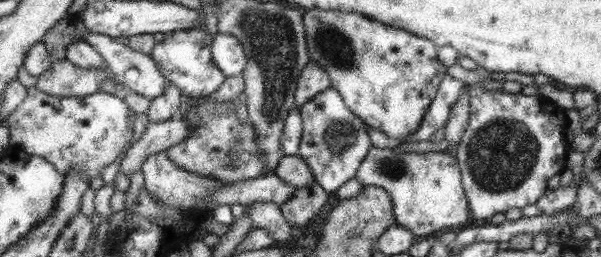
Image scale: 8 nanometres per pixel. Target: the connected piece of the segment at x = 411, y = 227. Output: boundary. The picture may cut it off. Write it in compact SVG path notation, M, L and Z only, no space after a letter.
M393 144L384 149L372 146L360 163L355 178L363 186L382 188L390 196L395 224L417 239L430 238L446 230L458 230L468 220L469 208L460 172L450 151L396 153Z

